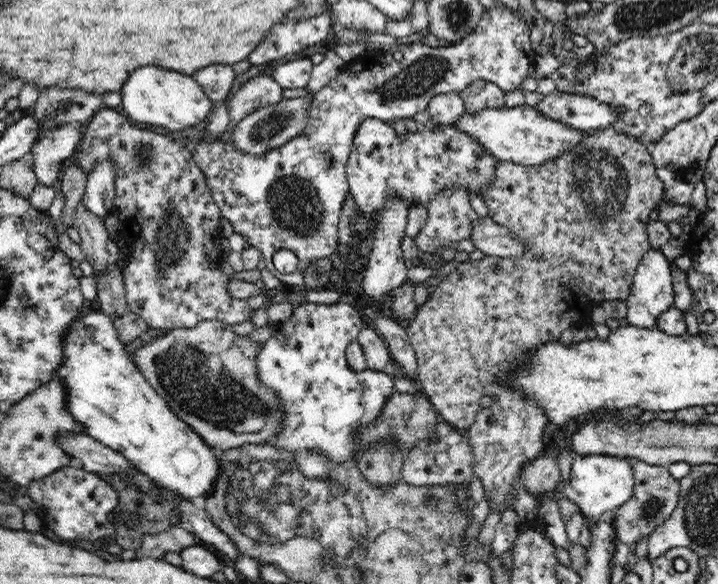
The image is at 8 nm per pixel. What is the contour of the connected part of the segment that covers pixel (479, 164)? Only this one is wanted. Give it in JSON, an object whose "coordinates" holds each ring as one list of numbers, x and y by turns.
{"coordinates":[[369,118,359,124,353,146,346,166,349,194,356,200,358,210,368,216,380,210,392,195,402,197,409,207,427,207,440,191,456,186,481,196,481,190,492,184,499,162,454,125,420,126,416,132,400,136,388,122]]}

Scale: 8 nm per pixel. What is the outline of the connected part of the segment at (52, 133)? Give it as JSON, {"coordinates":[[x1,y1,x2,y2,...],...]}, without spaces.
{"coordinates":[[68,123,46,131,42,140,35,142,29,159,38,184,57,187,64,165,74,159,82,135,78,124]]}

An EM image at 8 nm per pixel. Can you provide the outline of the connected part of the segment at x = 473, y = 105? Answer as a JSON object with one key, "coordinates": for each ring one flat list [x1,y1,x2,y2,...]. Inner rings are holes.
{"coordinates":[[482,79,465,86,459,95,464,100,468,113,477,113,487,108,505,107,505,92,498,85]]}

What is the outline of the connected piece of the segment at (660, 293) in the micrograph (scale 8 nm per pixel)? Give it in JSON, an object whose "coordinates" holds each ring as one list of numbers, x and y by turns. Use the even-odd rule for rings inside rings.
{"coordinates":[[651,248,636,267,631,293,625,298,627,320,638,328,656,329,656,320,665,310,673,306,674,286,671,264,660,249]]}

